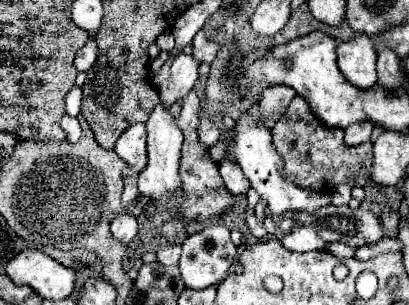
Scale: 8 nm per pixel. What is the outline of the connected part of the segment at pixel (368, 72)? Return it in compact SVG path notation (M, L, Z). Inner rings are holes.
M356 36L344 40L336 48L338 68L348 82L366 90L376 84L376 50L370 36Z

